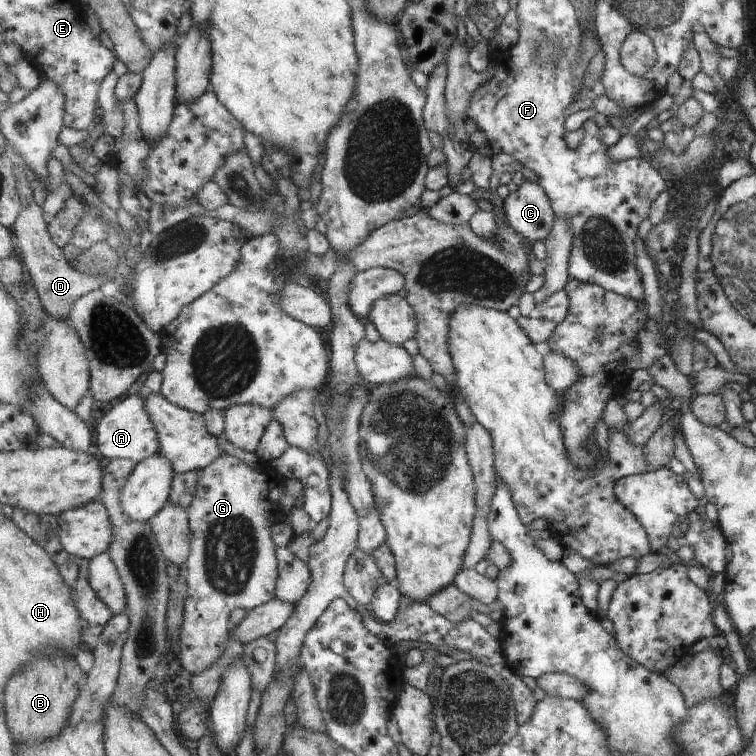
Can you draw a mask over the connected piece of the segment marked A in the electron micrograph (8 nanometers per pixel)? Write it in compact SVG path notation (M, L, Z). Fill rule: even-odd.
M134 393L113 405L99 421L95 441L106 461L131 459L140 463L158 454L160 439L157 438L157 426L153 426L153 418L149 418L149 410L145 410L143 393Z

